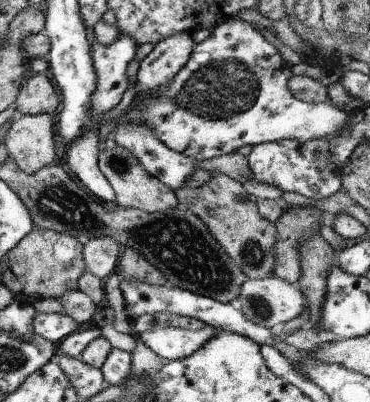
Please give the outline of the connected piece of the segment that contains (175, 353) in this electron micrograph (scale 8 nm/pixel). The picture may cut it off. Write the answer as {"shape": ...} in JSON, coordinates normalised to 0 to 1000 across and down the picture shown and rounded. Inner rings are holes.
{"shape":[[[562,808],[532,823],[422,813],[376,831],[373,843],[441,900],[459,900],[508,888],[578,833],[581,818]]]}

